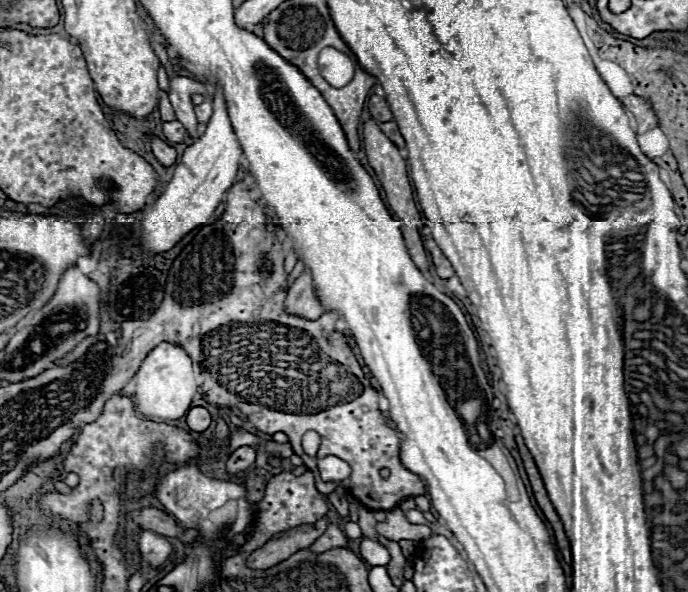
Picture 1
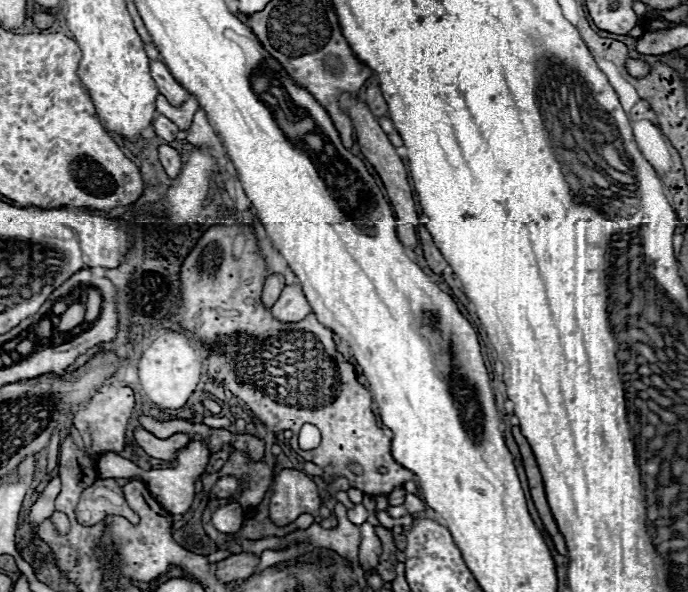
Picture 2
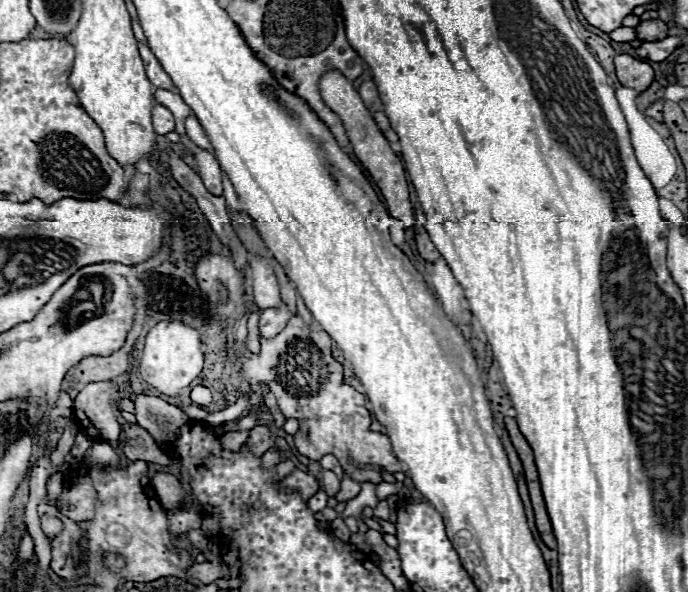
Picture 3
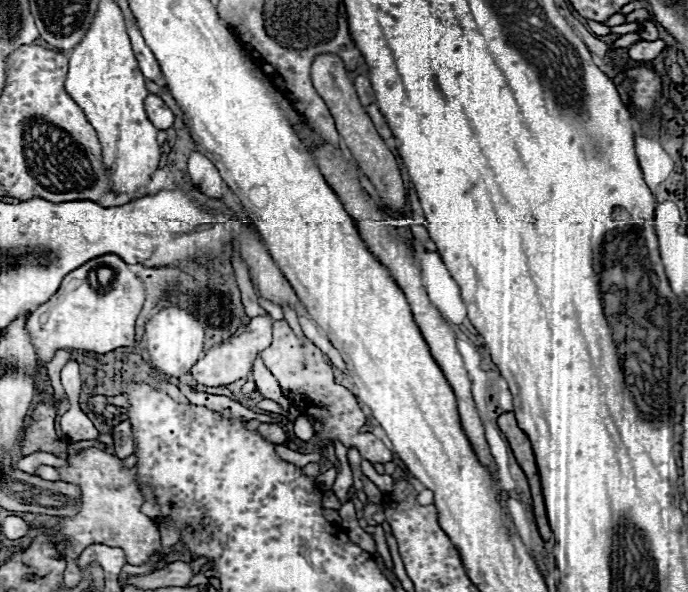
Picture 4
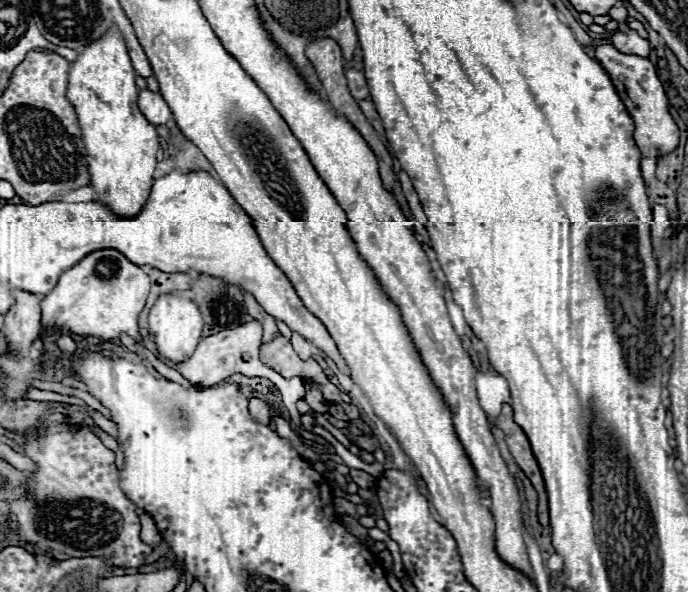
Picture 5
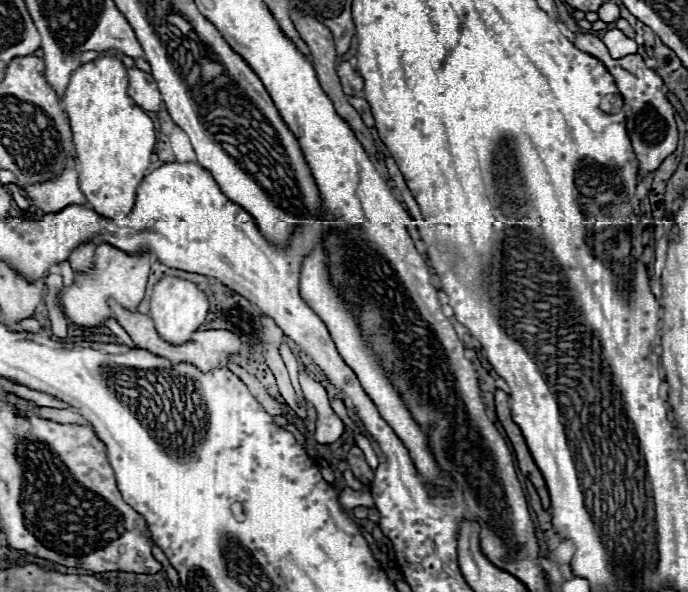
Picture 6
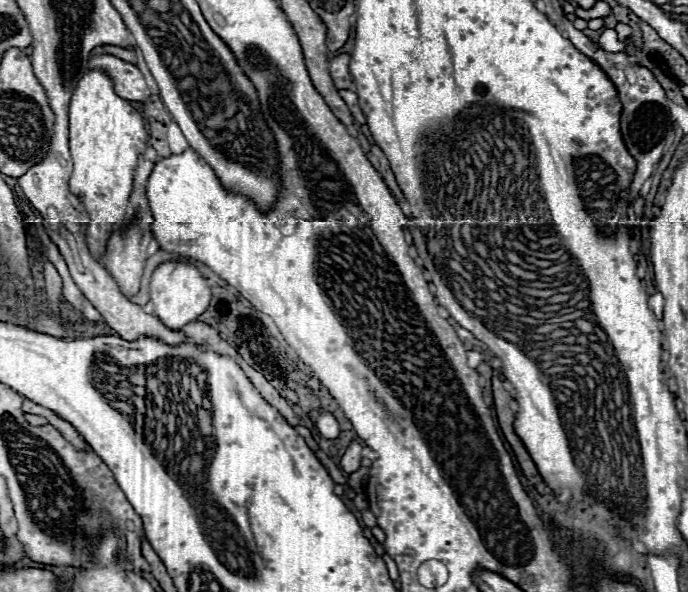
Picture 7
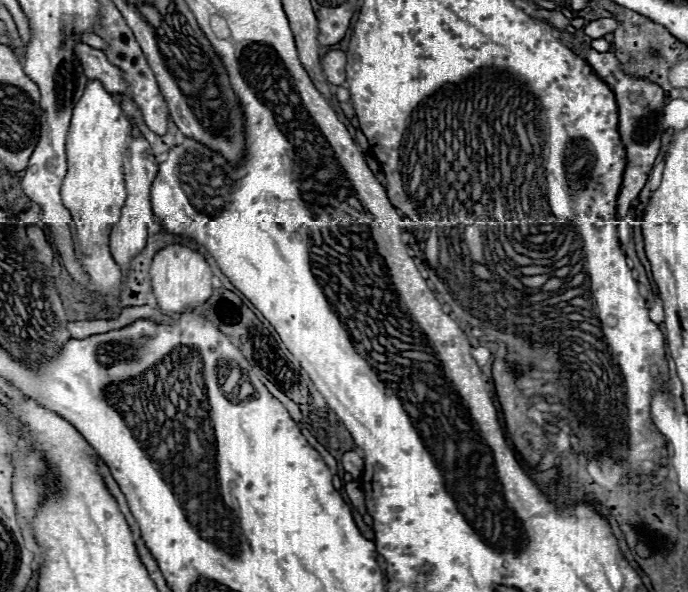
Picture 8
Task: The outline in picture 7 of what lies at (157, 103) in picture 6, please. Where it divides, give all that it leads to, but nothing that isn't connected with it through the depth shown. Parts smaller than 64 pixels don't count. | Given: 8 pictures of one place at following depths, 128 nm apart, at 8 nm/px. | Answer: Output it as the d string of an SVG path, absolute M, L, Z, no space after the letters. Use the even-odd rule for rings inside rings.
M100 54L100 56L90 56L90 70L98 68L110 76L114 82L114 92L124 98L124 100L134 100L134 102L144 102L150 96L150 90L144 82L144 76L140 70L120 58L114 58L110 54Z

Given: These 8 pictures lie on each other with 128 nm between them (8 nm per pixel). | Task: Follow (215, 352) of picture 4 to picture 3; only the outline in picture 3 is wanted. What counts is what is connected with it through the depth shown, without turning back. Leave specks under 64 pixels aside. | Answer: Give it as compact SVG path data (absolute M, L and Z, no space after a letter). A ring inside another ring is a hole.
M282 304L278 310L274 310L274 308L262 310L260 322L258 322L260 338L272 340L272 338L286 326L286 322L288 322L290 318L292 318L292 314L290 314L290 310L286 308L286 304Z

